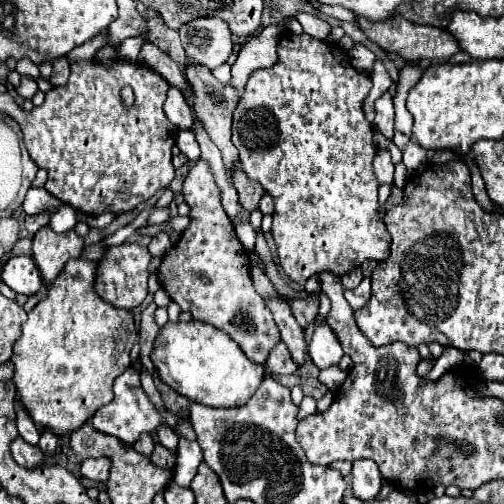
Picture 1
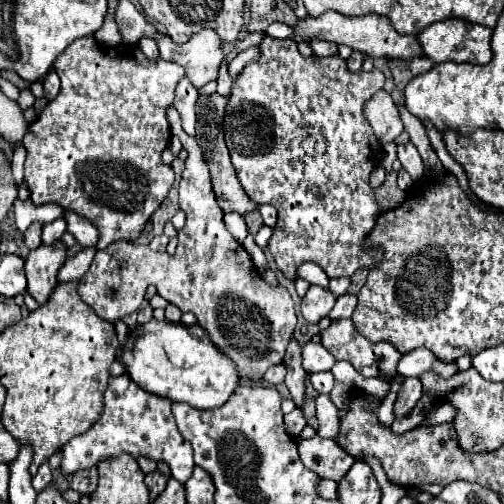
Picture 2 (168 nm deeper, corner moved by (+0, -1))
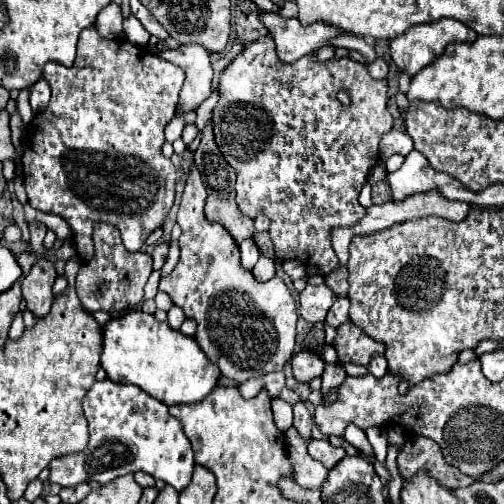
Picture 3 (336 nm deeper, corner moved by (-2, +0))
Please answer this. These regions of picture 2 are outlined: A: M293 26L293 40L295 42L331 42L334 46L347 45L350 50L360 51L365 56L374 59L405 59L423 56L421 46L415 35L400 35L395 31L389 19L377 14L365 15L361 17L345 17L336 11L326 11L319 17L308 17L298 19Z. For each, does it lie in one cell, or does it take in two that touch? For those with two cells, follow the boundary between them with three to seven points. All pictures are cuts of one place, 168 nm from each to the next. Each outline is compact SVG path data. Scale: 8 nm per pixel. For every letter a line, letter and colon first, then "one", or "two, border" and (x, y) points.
A: one

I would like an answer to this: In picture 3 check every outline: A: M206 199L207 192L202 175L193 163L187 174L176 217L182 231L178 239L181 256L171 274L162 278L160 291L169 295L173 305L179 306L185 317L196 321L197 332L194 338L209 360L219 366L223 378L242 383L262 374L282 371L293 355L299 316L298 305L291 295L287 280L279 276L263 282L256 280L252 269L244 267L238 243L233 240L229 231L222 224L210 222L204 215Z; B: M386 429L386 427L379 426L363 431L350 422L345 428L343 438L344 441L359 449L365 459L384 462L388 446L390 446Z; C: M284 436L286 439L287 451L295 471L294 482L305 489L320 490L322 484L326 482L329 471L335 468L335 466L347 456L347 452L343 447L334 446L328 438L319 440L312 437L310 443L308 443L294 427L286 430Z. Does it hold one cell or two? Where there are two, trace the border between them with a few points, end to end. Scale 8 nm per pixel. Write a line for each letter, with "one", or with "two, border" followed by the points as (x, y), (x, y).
A: one
B: two, border (364, 430), (366, 439), (376, 459)
C: two, border (308, 443), (308, 453), (330, 470)

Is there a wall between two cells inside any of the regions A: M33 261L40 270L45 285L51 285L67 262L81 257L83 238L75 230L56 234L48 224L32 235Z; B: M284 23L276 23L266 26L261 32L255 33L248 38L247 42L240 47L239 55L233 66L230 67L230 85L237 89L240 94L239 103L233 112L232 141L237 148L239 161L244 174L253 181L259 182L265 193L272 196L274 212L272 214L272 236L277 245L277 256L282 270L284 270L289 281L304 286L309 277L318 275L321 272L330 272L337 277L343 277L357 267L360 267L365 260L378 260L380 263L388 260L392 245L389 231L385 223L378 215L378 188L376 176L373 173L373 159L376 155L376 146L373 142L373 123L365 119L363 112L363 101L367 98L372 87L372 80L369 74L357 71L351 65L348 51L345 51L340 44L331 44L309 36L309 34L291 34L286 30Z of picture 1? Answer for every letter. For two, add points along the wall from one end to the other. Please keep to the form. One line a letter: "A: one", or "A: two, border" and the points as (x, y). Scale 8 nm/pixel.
A: one
B: two, border (285, 29), (277, 42), (275, 63), (271, 67), (255, 69), (248, 76), (241, 95)

